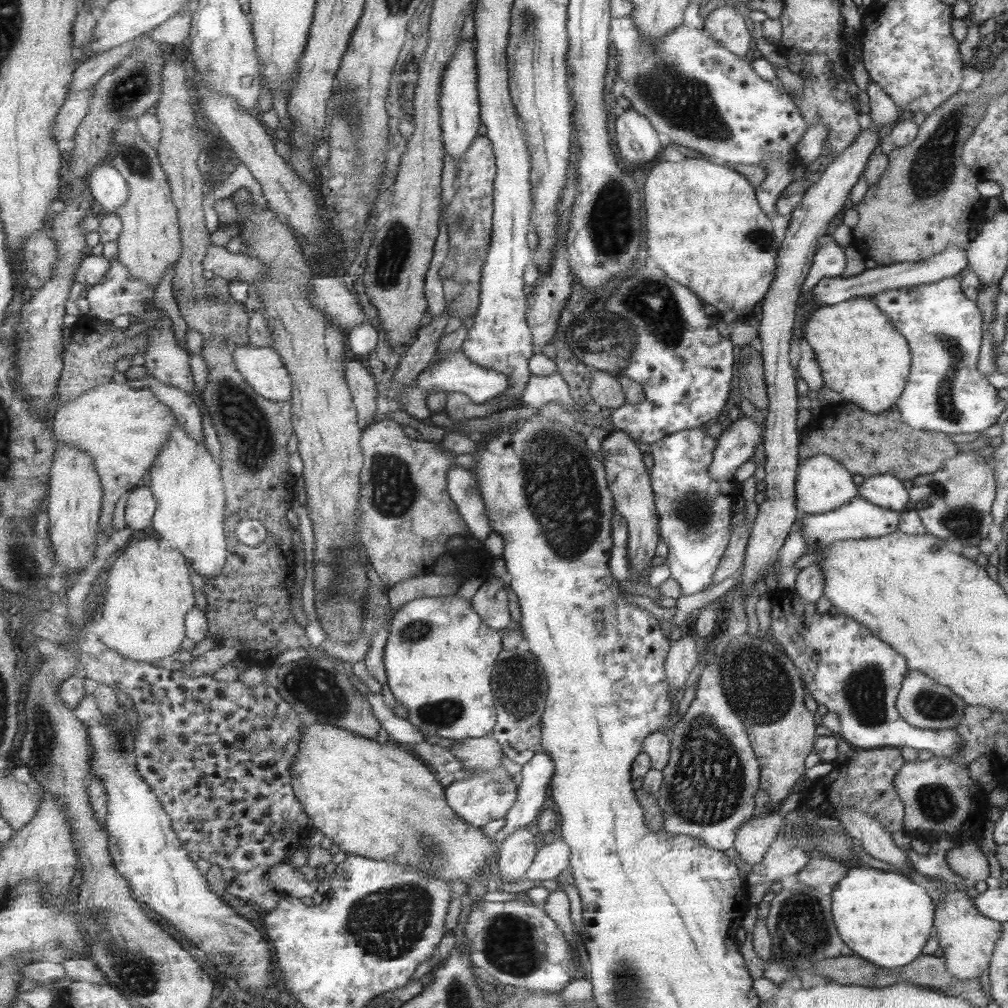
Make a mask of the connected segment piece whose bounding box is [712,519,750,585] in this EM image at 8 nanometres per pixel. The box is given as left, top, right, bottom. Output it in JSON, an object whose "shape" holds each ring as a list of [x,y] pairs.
{"shape":[[[745,519],[742,520],[742,524],[737,528],[733,528],[730,534],[730,540],[728,542],[727,548],[724,550],[723,556],[720,558],[720,564],[717,565],[716,573],[713,574],[712,584],[717,585],[723,579],[729,577],[731,574],[735,573],[735,570],[739,570],[742,565],[745,556],[746,542],[748,541],[748,536],[750,533],[750,528],[744,525]]]}

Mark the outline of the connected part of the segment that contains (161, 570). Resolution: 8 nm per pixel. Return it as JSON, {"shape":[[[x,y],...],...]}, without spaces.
{"shape":[[[145,537],[129,541],[121,555],[116,557],[107,578],[107,598],[105,598],[105,620],[113,620],[113,636],[105,636],[103,643],[123,658],[158,664],[159,660],[181,651],[186,636],[186,618],[189,610],[196,606],[195,586],[191,584],[191,572],[185,555],[173,547],[167,546],[161,539]]]}

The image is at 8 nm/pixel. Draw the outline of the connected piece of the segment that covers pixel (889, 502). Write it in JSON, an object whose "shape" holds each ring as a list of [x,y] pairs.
{"shape":[[[885,473],[865,477],[861,484],[856,485],[856,489],[857,496],[890,511],[902,512],[908,505],[907,492],[896,475]]]}

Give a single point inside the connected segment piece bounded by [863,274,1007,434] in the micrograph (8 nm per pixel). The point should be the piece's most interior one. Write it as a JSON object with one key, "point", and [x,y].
{"point":[946,393]}

